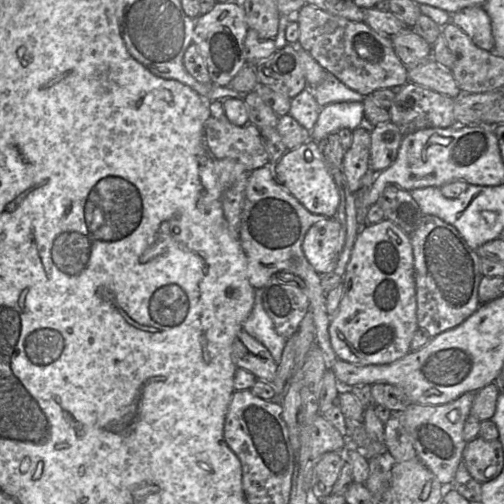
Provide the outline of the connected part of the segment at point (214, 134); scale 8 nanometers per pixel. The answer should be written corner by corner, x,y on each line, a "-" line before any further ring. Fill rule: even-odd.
220,100
209,104
210,116
205,122
206,146
214,159
231,158
243,164
248,172
271,164
260,135
260,129
252,123
233,125
227,118

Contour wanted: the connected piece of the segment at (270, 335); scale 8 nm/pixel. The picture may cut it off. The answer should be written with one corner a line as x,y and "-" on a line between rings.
255,289
254,305
242,329
263,344
279,364
287,339
279,335
262,302
262,289

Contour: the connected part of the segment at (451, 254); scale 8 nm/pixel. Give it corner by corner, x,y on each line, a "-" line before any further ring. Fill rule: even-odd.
423,215
419,225
414,230
414,232
410,235
410,242
412,246
412,254
413,254
413,262
414,262
414,279
416,286
416,316
417,316
417,325
418,328
424,329
428,332
431,337
437,336
438,334
455,328
460,325
463,321
465,321
469,316
471,316
480,306
480,302
478,299
478,287
479,283
483,277
480,272
479,263
480,257
476,253
475,250
472,250
458,232
458,230
444,222
442,219
438,218
434,215

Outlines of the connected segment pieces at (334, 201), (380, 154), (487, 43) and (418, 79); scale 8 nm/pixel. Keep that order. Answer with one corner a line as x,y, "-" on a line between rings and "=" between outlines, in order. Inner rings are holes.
310,139
306,143
288,150
273,164
278,182
298,200
309,212
327,218
336,217
339,206
339,194
329,172
326,159
317,142
=
391,121
374,127
371,131
369,169
380,173
391,166
403,137
=
483,6
459,10
451,14
451,22
464,31
479,48
486,51
494,50
491,19
=
433,58
408,69
408,81
417,85
420,85
424,88
433,90
442,95
448,96
452,99
455,99
461,94
461,90
457,85
454,77
452,76
451,71
447,70
440,66

